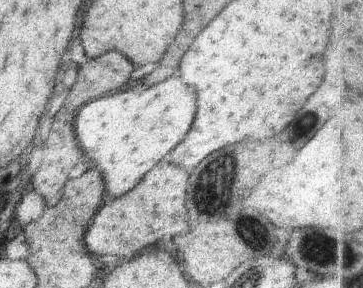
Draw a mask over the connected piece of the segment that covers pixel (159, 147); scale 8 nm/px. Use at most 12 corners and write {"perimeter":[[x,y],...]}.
{"perimeter":[[179,76],[83,105],[76,139],[119,198],[191,130]]}

